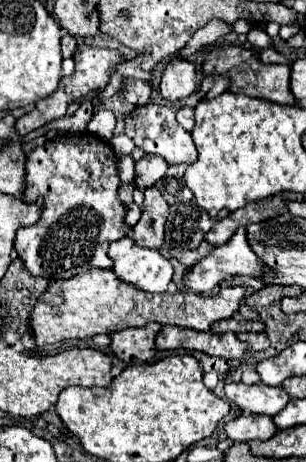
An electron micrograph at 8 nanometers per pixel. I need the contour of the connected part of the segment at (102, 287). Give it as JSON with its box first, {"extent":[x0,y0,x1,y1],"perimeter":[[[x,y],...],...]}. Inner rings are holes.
{"extent":[31,268,245,346],"perimeter":[[[91,268],[89,272],[77,274],[69,280],[53,282],[37,300],[31,314],[31,328],[37,346],[55,344],[71,338],[91,338],[95,334],[113,334],[123,328],[141,328],[149,322],[187,326],[191,330],[209,330],[213,322],[231,318],[245,296],[245,288],[231,286],[221,288],[215,296],[203,296],[195,292],[139,292],[131,284],[123,284],[119,276],[113,276],[111,270]]]}

